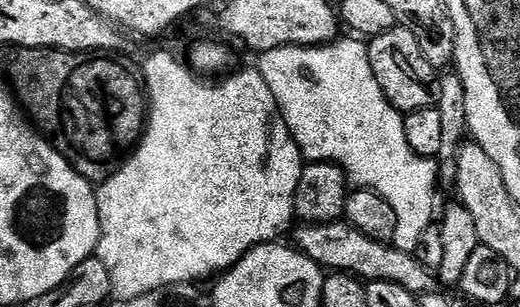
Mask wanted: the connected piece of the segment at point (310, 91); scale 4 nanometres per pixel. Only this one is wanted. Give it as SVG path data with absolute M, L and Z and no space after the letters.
M345 36L323 46L284 46L260 55L259 69L269 89L268 97L277 103L277 113L284 129L289 130L296 149L306 163L330 162L341 167L354 187L374 190L391 208L395 208L395 236L392 245L403 253L413 254L423 240L423 232L434 225L433 201L439 185L438 163L420 158L407 144L402 111L387 100L369 63L369 47L356 36Z

